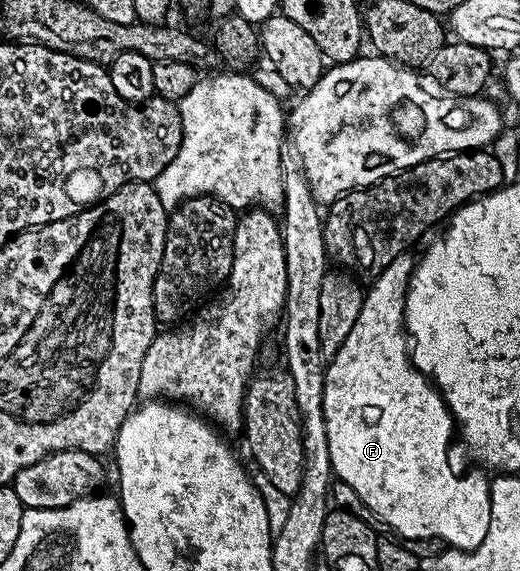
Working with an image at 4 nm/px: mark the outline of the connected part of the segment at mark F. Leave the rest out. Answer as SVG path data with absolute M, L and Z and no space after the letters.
M409 252L401 253L384 271L380 271L373 278L374 281L365 290L360 307L360 316L352 326L352 332L348 334L348 339L340 345L340 351L329 358L326 366L326 378L324 379L324 423L326 424L326 434L328 435L328 455L330 456L330 467L333 476L337 480L348 483L356 491L363 503L369 507L375 518L381 520L390 529L395 529L399 538L410 539L442 539L447 547L469 551L480 547L484 543L484 535L488 535L488 519L492 519L492 499L490 498L491 478L485 472L467 471L465 473L454 473L450 466L450 446L456 437L456 422L450 415L450 409L446 406L446 401L442 394L434 388L433 381L424 376L417 369L408 352L408 334L404 328L406 316L404 307L406 306L406 288L410 282L410 277L414 274L416 264L415 258Z

